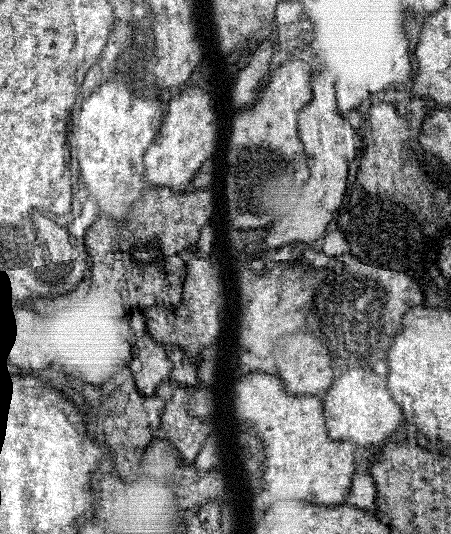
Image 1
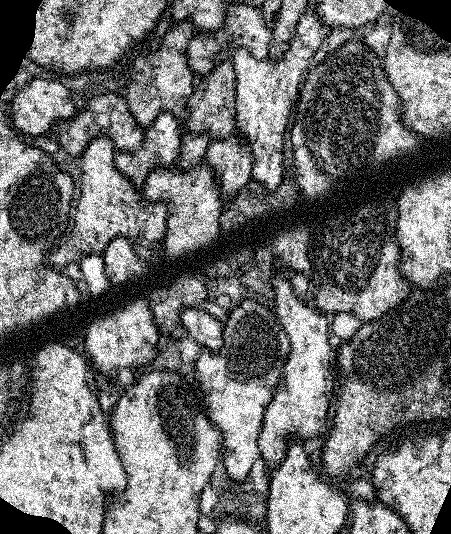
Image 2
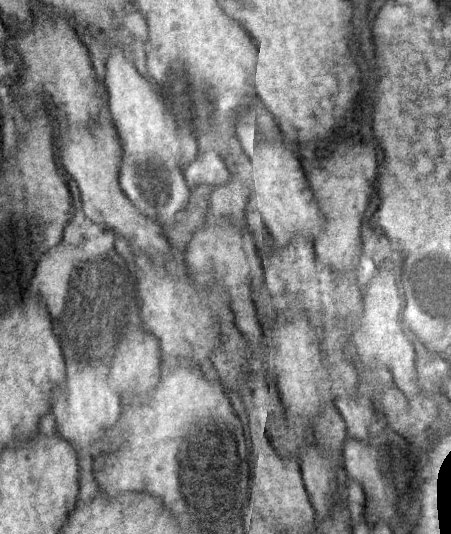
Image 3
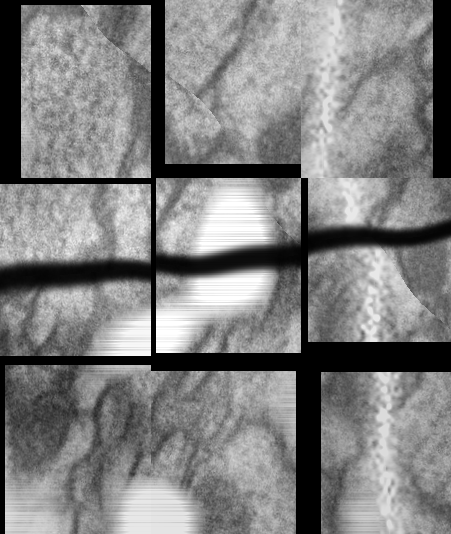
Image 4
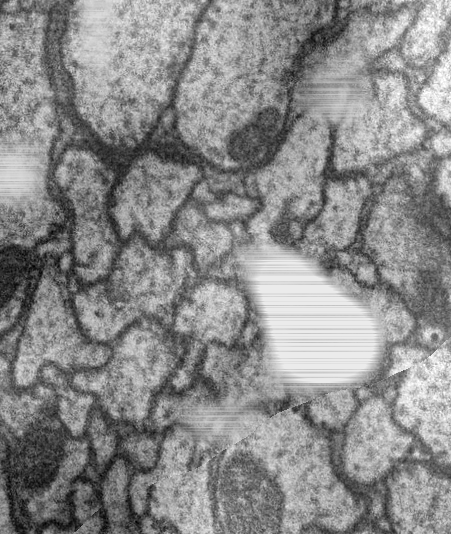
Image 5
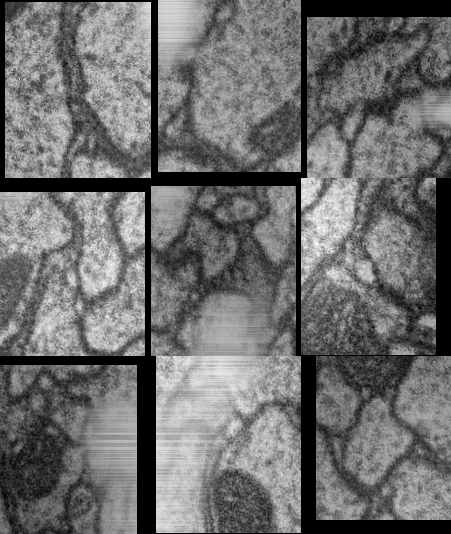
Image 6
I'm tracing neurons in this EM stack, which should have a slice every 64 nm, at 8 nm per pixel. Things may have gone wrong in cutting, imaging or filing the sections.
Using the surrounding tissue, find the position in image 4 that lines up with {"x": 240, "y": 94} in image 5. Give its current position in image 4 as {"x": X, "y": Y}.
{"x": 279, "y": 95}

